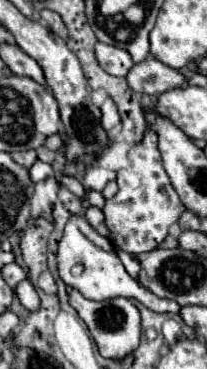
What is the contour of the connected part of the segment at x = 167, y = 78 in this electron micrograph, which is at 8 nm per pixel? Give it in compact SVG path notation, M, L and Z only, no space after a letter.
M149 57L143 63L133 65L133 69L127 75L127 83L135 93L161 95L163 91L181 87L185 83L185 75Z

